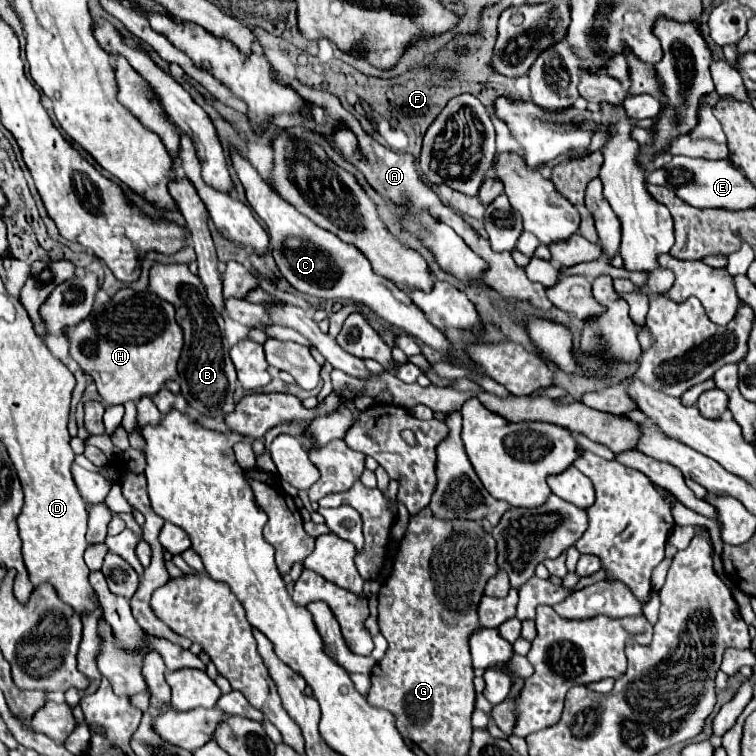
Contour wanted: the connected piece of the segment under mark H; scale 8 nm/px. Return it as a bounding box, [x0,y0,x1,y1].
[63,288,183,406]

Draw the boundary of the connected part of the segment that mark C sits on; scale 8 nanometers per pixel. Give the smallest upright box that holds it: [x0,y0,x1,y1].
[231,148,449,356]

